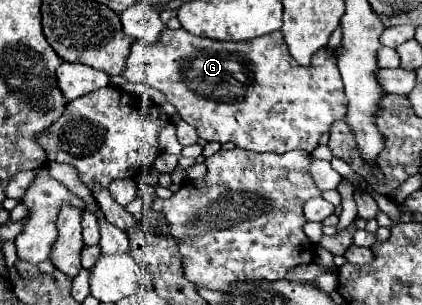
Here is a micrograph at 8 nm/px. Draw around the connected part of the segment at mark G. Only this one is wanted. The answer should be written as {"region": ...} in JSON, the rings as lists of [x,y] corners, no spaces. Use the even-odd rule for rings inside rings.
{"region":[[[164,28],[158,42],[132,44],[124,78],[128,82],[144,82],[160,90],[166,100],[178,108],[182,120],[194,126],[198,136],[206,142],[234,142],[244,150],[274,154],[284,154],[288,150],[312,152],[318,146],[320,134],[328,132],[332,122],[344,118],[348,112],[344,84],[336,66],[336,50],[340,48],[318,50],[312,56],[312,66],[304,68],[292,60],[280,32],[254,38],[252,42],[216,42],[188,34],[184,28]]]}

